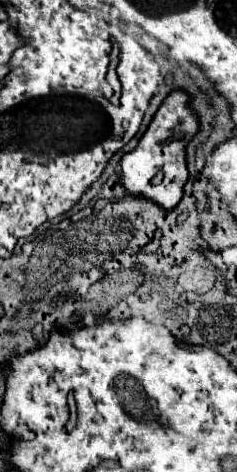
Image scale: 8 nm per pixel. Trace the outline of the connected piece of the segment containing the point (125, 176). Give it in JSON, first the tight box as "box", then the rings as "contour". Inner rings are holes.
{"box":[118,90,198,212],"contour":[[[180,90],[168,94],[168,98],[158,108],[154,120],[150,122],[150,128],[140,138],[138,148],[122,156],[118,170],[120,186],[134,196],[146,196],[146,200],[154,202],[166,212],[174,210],[182,198],[182,186],[188,180],[184,146],[188,142],[188,136],[196,134],[196,128],[198,122],[188,108],[188,96]]]}

